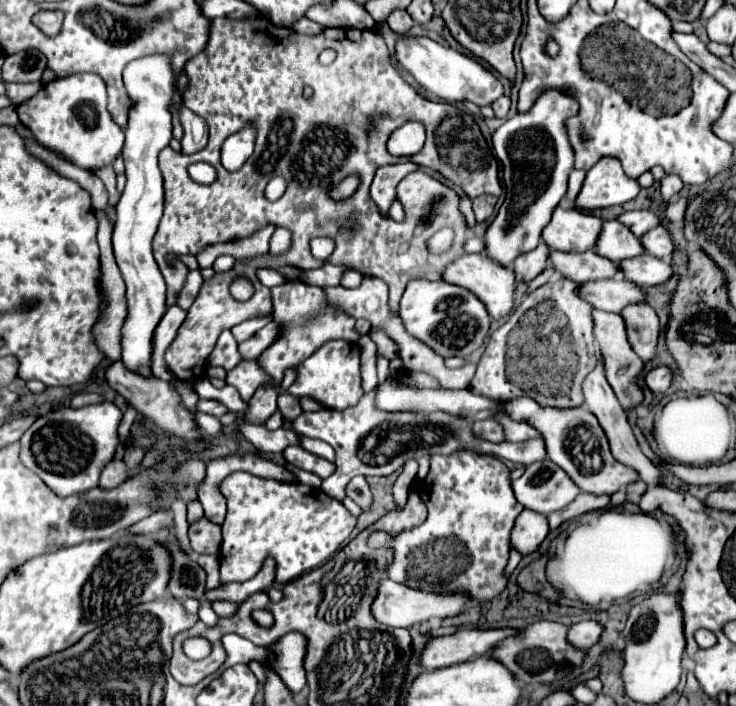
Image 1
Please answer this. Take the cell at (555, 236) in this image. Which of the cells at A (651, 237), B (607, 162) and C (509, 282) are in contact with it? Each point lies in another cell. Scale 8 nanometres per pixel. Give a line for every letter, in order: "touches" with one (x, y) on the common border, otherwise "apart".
A: apart
B: touches (580, 209)
C: apart

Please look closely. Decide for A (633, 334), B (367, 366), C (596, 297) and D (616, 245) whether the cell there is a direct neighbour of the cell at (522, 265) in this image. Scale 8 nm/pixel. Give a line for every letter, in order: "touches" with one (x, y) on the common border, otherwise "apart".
A: apart
B: apart
C: apart
D: apart

